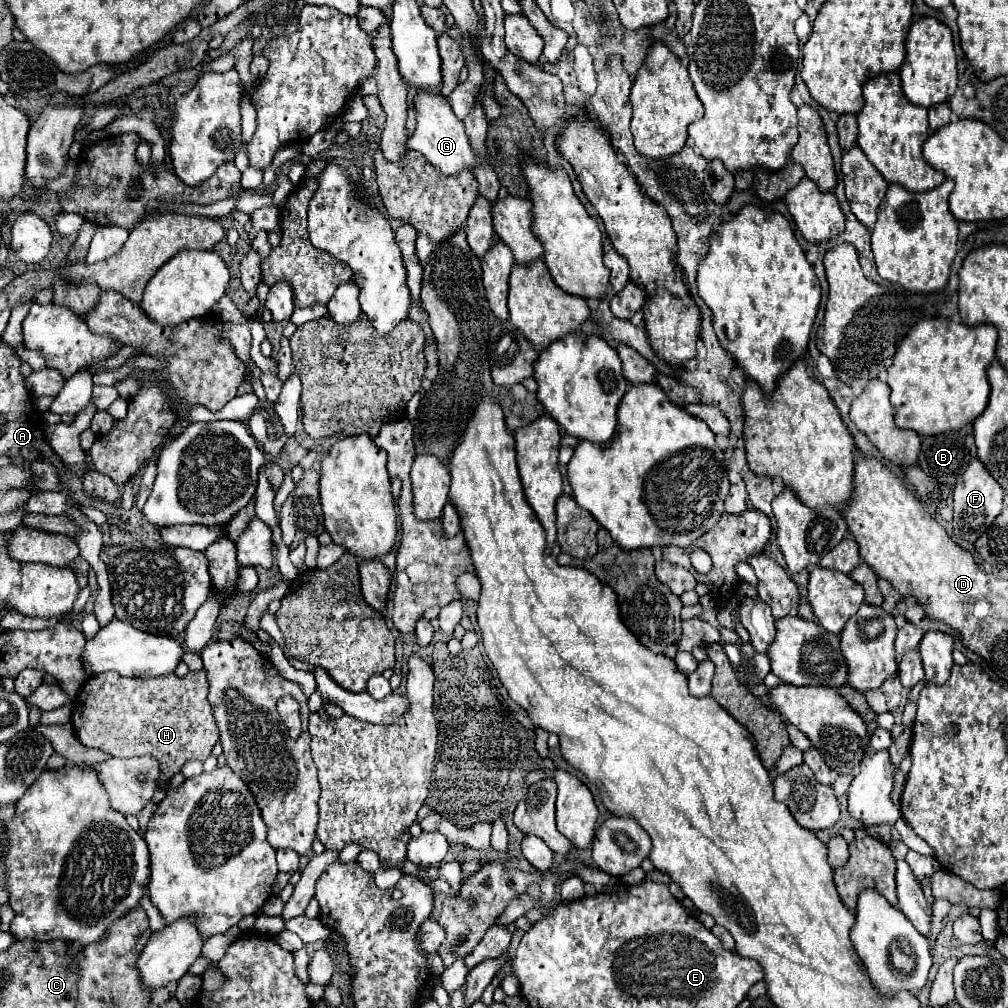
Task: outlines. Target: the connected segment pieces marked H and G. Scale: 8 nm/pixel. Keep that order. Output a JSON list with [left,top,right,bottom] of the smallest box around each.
[[71,671,219,787],[405,89,477,175]]

